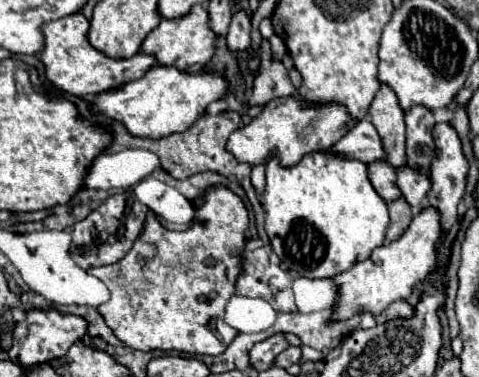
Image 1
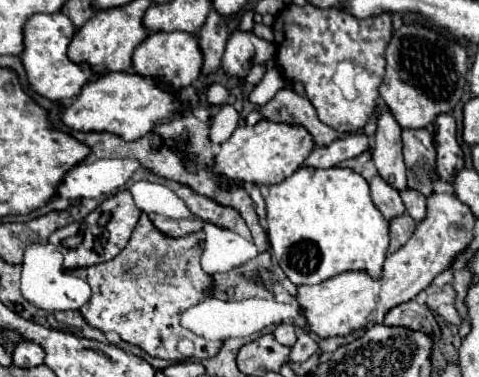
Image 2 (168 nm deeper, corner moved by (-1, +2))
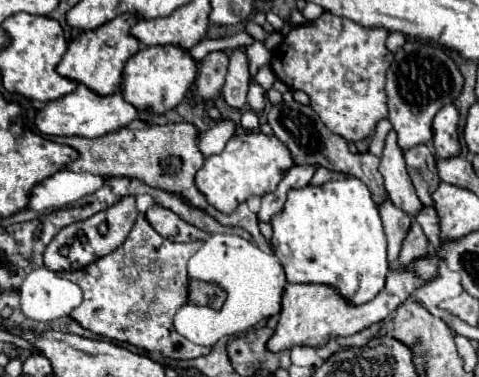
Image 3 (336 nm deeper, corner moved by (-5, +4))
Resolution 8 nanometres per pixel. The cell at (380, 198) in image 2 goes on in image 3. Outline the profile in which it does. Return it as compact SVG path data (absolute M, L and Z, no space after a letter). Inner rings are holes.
M386 199L380 205L380 217L384 223L384 233L388 237L388 263L392 265L398 259L402 241L412 225L412 219L406 217L406 213L402 213L402 209L394 207L390 199Z

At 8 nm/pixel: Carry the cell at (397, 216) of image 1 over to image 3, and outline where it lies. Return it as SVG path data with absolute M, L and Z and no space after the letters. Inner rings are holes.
M412 223L410 233L406 235L404 243L402 243L402 251L400 251L400 267L408 267L412 265L416 259L422 259L430 253L430 243L422 231L422 227L418 223Z

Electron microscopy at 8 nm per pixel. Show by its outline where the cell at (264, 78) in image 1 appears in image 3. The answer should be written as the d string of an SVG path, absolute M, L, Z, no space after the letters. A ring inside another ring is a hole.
M296 101L272 105L268 111L268 123L270 123L274 135L288 147L294 165L318 165L318 167L324 167L328 171L338 171L342 175L356 177L370 189L376 205L382 205L386 201L384 179L378 171L380 157L376 157L372 153L356 153L356 155L350 153L348 143L342 141L342 137L330 133L330 129L326 129L326 125L312 111L312 107L304 107Z

